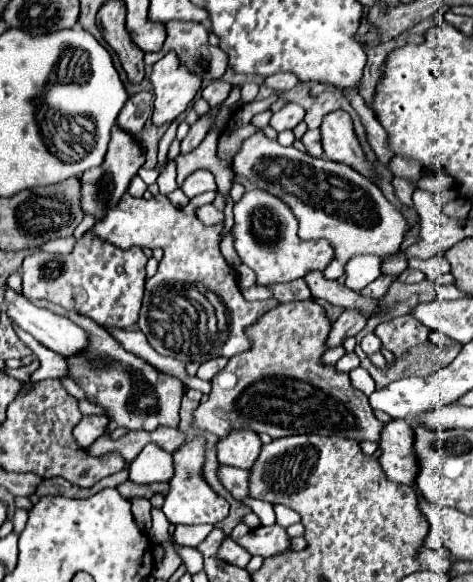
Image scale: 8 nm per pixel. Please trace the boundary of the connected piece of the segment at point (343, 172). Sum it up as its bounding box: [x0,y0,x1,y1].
[233,130,411,280]

